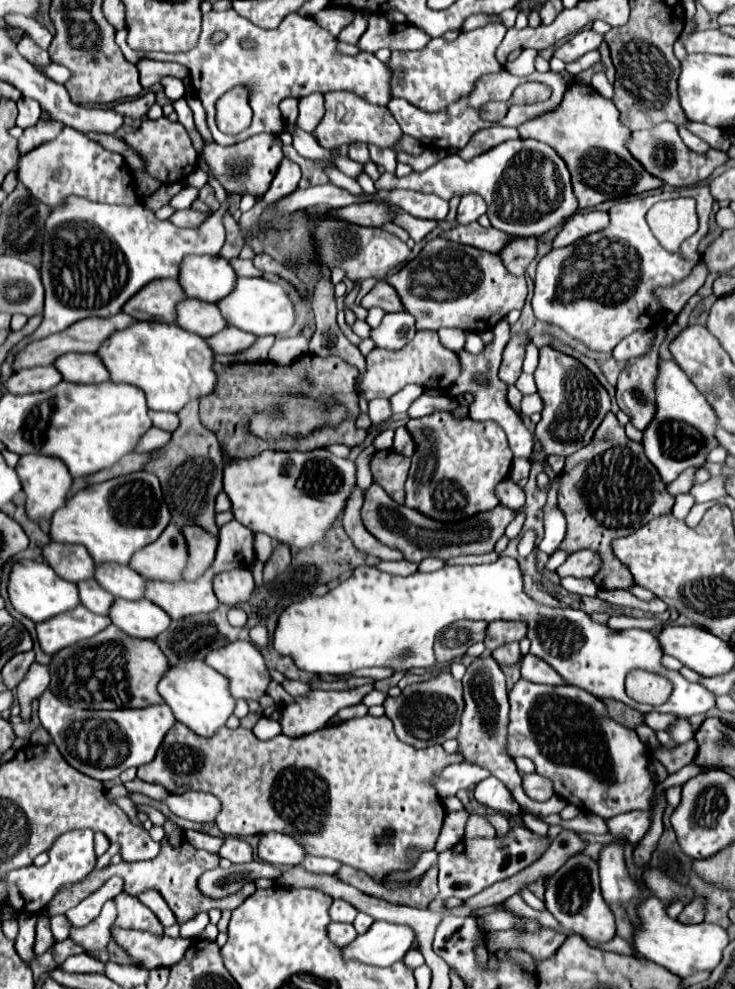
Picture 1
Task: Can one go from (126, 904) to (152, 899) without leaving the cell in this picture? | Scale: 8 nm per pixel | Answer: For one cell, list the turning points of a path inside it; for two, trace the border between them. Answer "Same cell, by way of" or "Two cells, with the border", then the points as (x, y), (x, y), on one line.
Two cells, with the border (137, 897), (145, 906), (147, 906), (147, 908), (150, 908), (153, 911), (153, 914), (157, 916), (159, 922), (161, 922), (164, 928)

